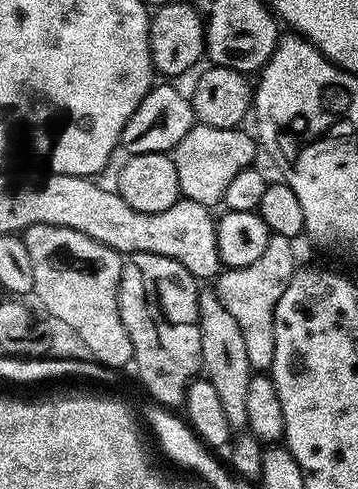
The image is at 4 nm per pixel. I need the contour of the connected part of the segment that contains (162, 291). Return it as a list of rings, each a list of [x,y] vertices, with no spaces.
[[[130,251],[121,264],[121,288],[117,290],[117,304],[123,325],[131,337],[133,346],[132,366],[145,386],[150,400],[170,409],[177,409],[185,402],[185,390],[189,382],[201,371],[199,329],[198,280],[179,261],[163,257],[159,253]]]

